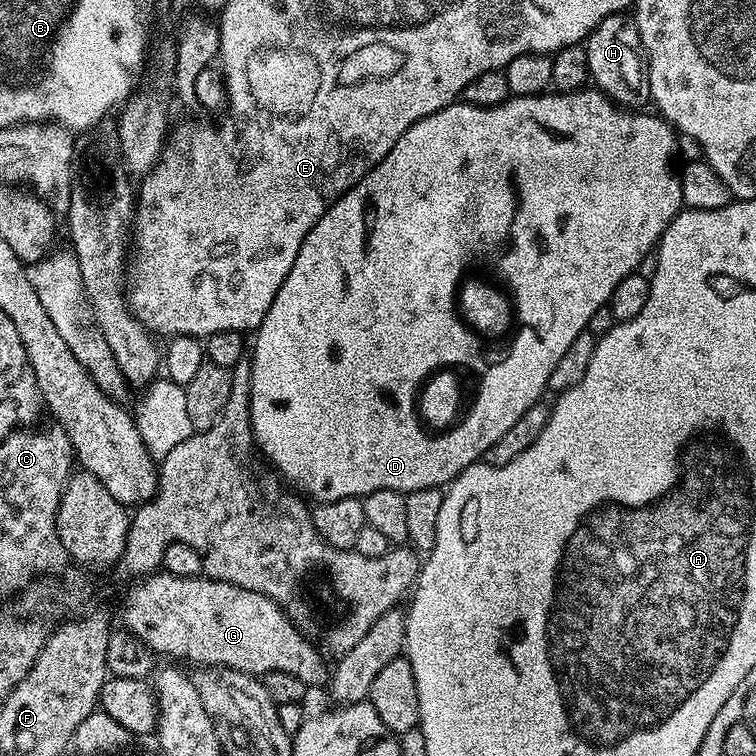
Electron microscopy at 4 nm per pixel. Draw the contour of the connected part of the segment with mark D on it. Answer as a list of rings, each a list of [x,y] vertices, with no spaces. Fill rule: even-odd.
[[[585,86],[578,92],[552,90],[538,96],[512,96],[506,102],[493,108],[457,102],[414,122],[414,126],[410,126],[410,130],[406,130],[406,134],[402,134],[402,138],[398,138],[394,146],[390,146],[390,154],[386,154],[386,158],[382,158],[382,162],[378,162],[378,166],[374,166],[367,172],[352,189],[343,192],[328,207],[326,214],[322,214],[322,218],[314,222],[310,234],[306,234],[298,250],[298,258],[294,258],[294,266],[290,266],[290,274],[286,274],[286,282],[278,286],[278,294],[274,294],[274,302],[270,302],[270,310],[266,310],[266,318],[262,318],[259,328],[255,329],[256,345],[253,348],[251,345],[250,348],[252,362],[250,418],[256,447],[269,465],[293,489],[301,493],[309,492],[314,498],[313,501],[325,504],[347,496],[363,498],[374,490],[398,490],[407,494],[423,488],[447,486],[451,484],[455,476],[462,474],[462,470],[466,470],[466,466],[475,464],[483,458],[486,450],[490,450],[490,446],[494,446],[494,442],[498,442],[498,438],[502,438],[502,434],[506,434],[506,430],[510,430],[510,426],[514,426],[514,422],[518,422],[518,418],[522,418],[522,414],[530,410],[530,406],[541,403],[543,396],[540,395],[548,388],[550,373],[553,372],[554,366],[558,366],[562,354],[566,354],[570,342],[574,342],[578,334],[586,331],[594,310],[607,305],[608,300],[614,294],[614,286],[618,286],[622,278],[637,271],[641,267],[639,264],[647,256],[649,259],[650,253],[659,245],[666,226],[670,226],[672,219],[684,208],[680,174],[677,165],[672,165],[672,159],[677,159],[678,156],[677,133],[663,116],[649,112],[648,110],[625,110],[595,87]]]

